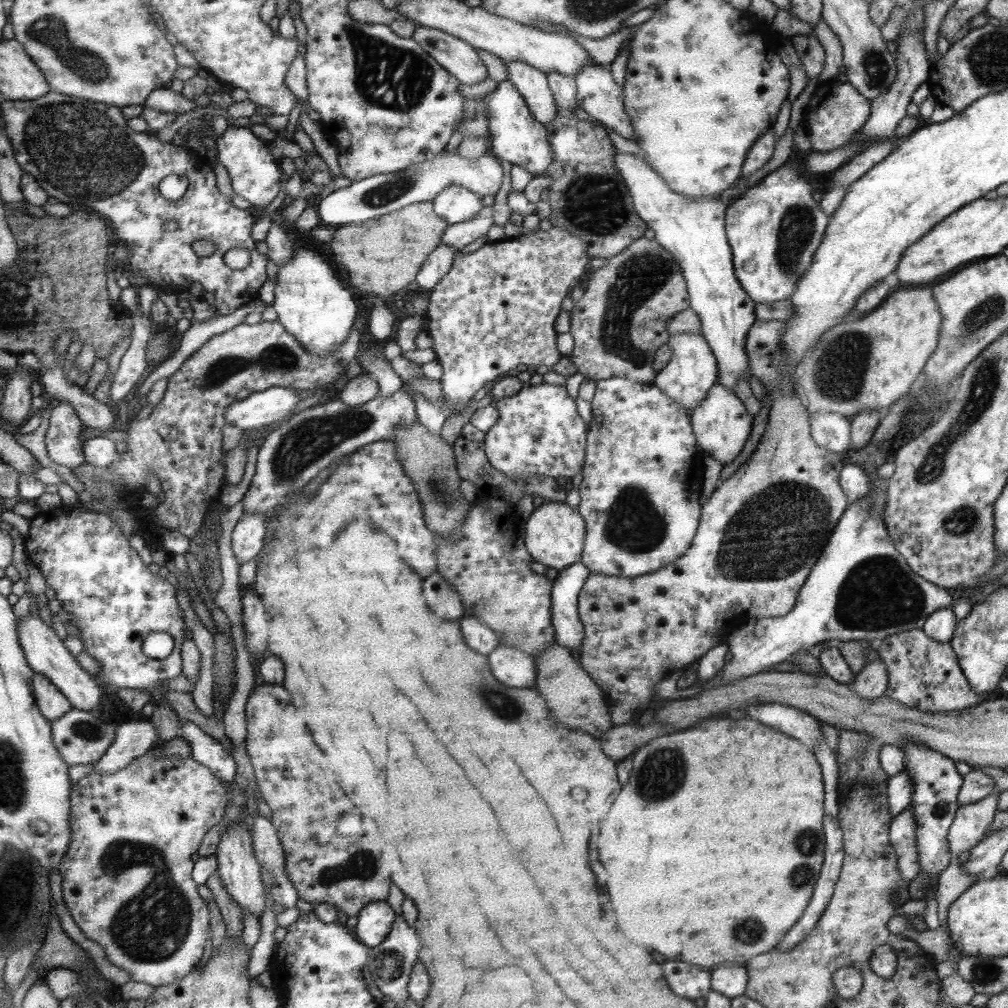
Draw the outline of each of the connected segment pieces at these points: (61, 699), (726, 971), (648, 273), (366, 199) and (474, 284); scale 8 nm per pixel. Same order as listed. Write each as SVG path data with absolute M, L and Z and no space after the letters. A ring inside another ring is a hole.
M35 673L34 692L41 712L51 722L65 716L74 708L72 702L44 674Z
M724 962L711 970L711 990L732 999L743 995L747 982L744 965Z
M639 237L627 249L621 250L597 270L591 270L583 284L585 291L569 312L569 334L573 337L573 349L569 359L576 372L594 381L623 377L638 383L656 380L654 362L656 350L664 345L671 334L667 330L669 320L681 310L688 309L687 283L671 251L665 250L655 239Z
M445 149L437 157L411 165L395 173L376 174L359 181L351 181L348 186L337 188L317 201L317 216L321 223L331 228L341 225L358 226L364 221L392 213L407 205L419 202L432 202L445 186L455 184L463 186L472 193L482 196L495 196L501 186L501 166L491 156L479 156L475 159L461 158L457 151L447 153Z
M553 226L545 231L538 229L538 231L528 233L527 235L519 234L514 238L485 242L477 250L467 254L456 251L456 256L453 257L449 271L442 277L442 280L437 282L434 290L428 295L429 305L427 306L426 312L424 312L425 315L423 315L425 332L433 342L431 348L435 354L435 359L442 367L439 384L441 385L441 391L443 391L444 406L441 408L441 411L445 411L448 415L448 412L463 409L464 404L471 402L472 396L479 388L483 388L485 382L491 382L495 378L499 379L502 376L506 376L508 370L519 366L519 364L523 364L523 366L547 366L547 368L551 368L551 366L560 360L559 352L555 348L555 336L558 336L558 334L555 334L555 330L553 330L553 320L555 320L557 312L561 310L561 300L567 296L567 292L570 292L569 286L575 286L583 278L587 262L590 262L590 256L588 255L587 244L585 244L583 239L580 239L577 235L569 234L569 231L561 227Z

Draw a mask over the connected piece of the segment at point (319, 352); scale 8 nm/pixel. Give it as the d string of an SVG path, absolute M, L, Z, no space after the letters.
M303 238L297 240L299 247L293 248L293 257L282 266L273 267L274 300L270 306L276 313L275 320L300 343L305 353L323 357L336 352L349 334L357 306L331 266L313 248L303 248Z

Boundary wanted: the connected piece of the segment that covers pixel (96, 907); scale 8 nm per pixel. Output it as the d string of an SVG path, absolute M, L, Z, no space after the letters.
M145 754L114 774L98 774L98 772L92 771L74 786L70 796L73 840L59 866L59 873L63 878L64 904L86 938L100 944L106 958L113 965L129 973L130 980L133 982L144 982L152 987L171 985L191 972L193 966L199 963L199 956L203 954L203 942L207 940L207 934L211 932L211 911L208 909L207 902L200 897L197 886L193 884L193 880L189 876L191 866L193 866L193 862L189 862L189 860L191 860L191 854L199 848L199 842L203 840L205 833L211 830L215 824L224 820L223 812L228 804L225 792L220 780L207 767L190 757L183 760L159 759L157 761Z

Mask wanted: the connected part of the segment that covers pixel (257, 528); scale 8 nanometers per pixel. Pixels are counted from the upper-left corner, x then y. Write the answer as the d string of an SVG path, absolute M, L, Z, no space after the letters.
M245 513L241 515L230 534L231 549L237 565L255 559L264 548L265 514Z

